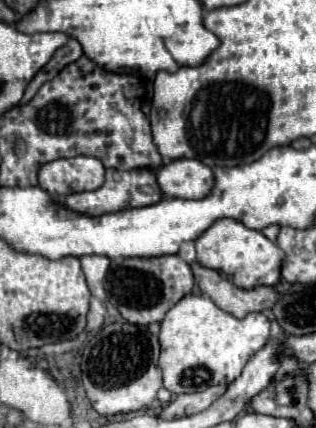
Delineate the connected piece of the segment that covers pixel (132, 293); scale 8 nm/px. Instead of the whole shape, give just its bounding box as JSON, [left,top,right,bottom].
[105,255,195,327]

